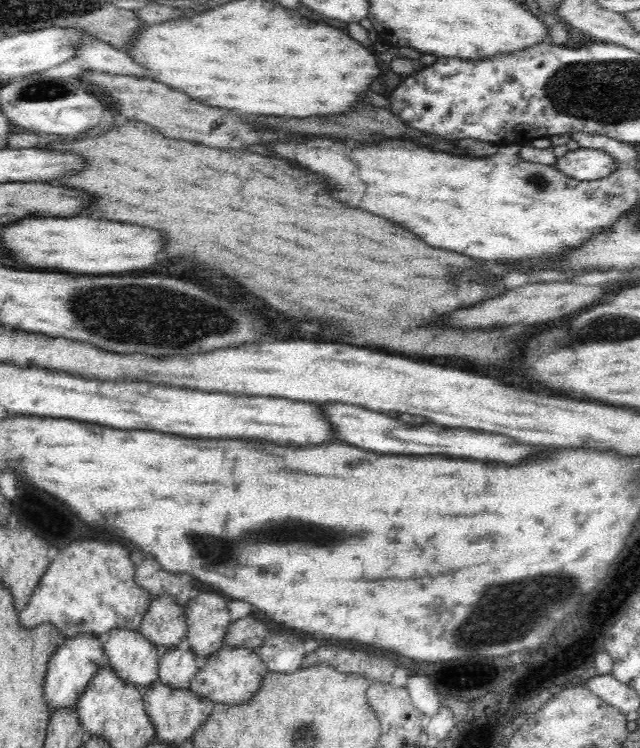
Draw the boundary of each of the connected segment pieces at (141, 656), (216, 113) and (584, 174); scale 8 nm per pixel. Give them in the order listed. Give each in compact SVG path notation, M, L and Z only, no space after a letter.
M112 629L103 642L106 664L136 689L144 692L158 681L161 652L139 631Z
M90 68L81 71L77 77L88 85L100 89L102 93L106 93L112 107L116 109L116 112L122 114L123 119L136 119L156 130L164 130L164 134L168 134L168 138L190 140L190 142L198 142L198 144L210 146L210 148L226 148L226 150L234 150L234 148L240 150L250 144L288 140L288 136L280 136L276 132L254 130L254 126L250 123L253 115L248 116L240 112L204 106L200 102L194 102L190 96L170 90L168 86L164 86L152 78L110 74Z
M581 147L556 158L552 166L566 177L578 179L580 182L598 180L616 170L616 163L610 155L596 149Z

